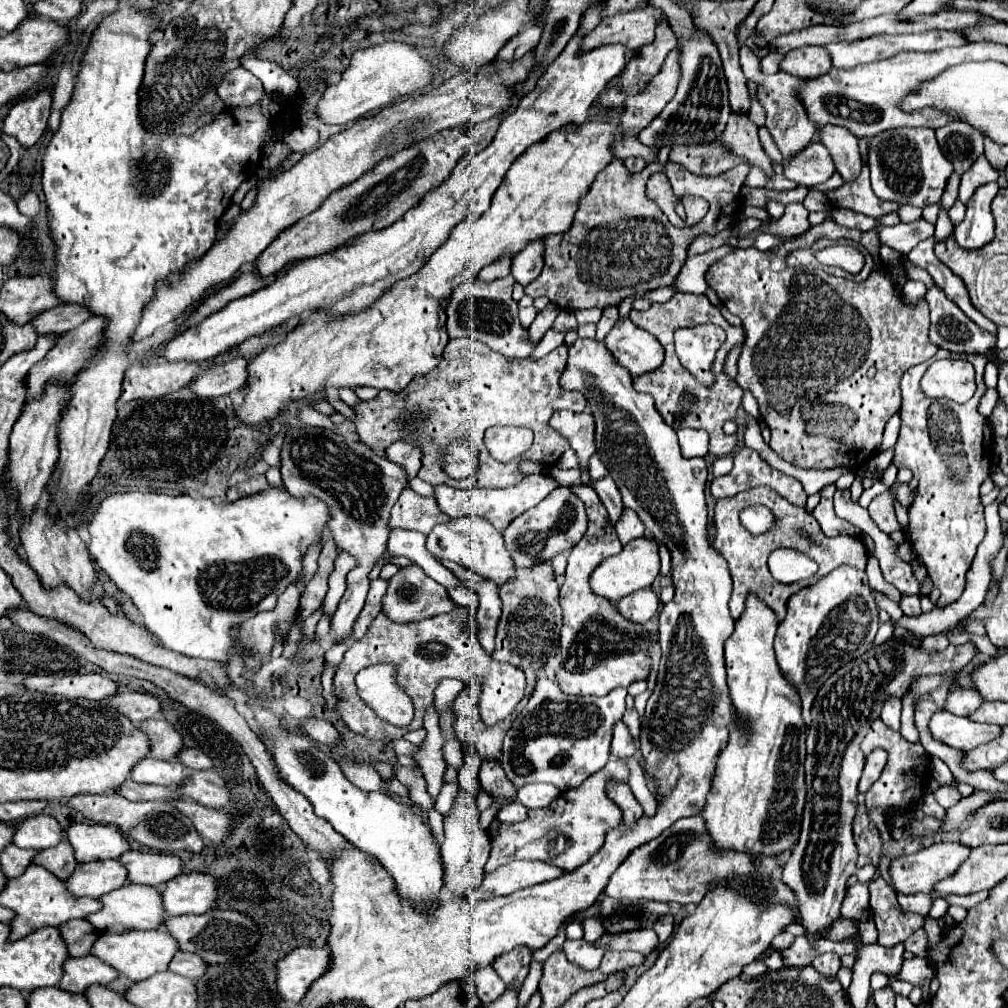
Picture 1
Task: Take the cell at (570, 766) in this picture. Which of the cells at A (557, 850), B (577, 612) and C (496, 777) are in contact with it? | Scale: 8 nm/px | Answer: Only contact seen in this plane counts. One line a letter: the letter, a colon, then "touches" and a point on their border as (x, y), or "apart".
A: touches (584, 779)
B: touches (585, 695)
C: touches (505, 774)

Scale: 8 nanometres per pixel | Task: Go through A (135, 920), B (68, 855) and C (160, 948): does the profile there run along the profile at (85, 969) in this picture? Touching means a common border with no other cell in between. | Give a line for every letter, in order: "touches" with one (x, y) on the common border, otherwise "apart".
A: apart
B: apart
C: touches (105, 962)

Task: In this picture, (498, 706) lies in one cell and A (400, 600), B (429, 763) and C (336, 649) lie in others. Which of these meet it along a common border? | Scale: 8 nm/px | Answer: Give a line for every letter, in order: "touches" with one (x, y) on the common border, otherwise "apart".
A: touches (407, 622)
B: touches (424, 713)
C: touches (344, 653)

